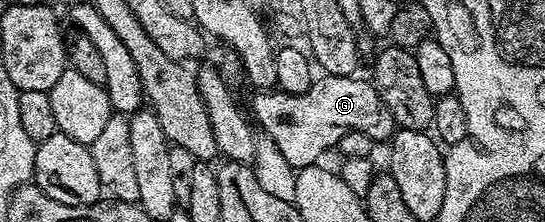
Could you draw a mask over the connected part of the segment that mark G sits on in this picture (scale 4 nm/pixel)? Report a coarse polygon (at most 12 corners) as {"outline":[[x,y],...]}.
{"outline":[[323,74],[304,93],[258,91],[265,138],[296,169],[344,133],[393,140],[373,82]]}

